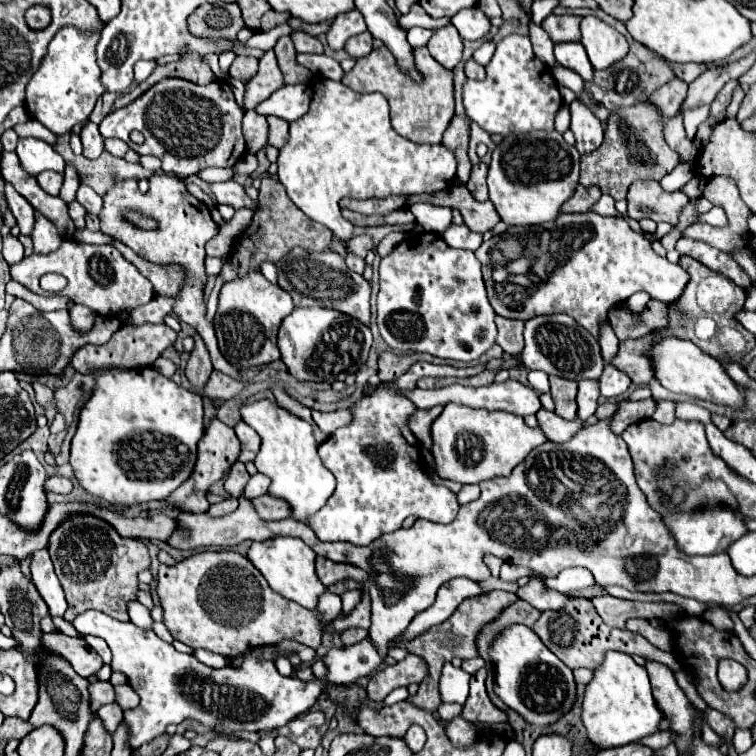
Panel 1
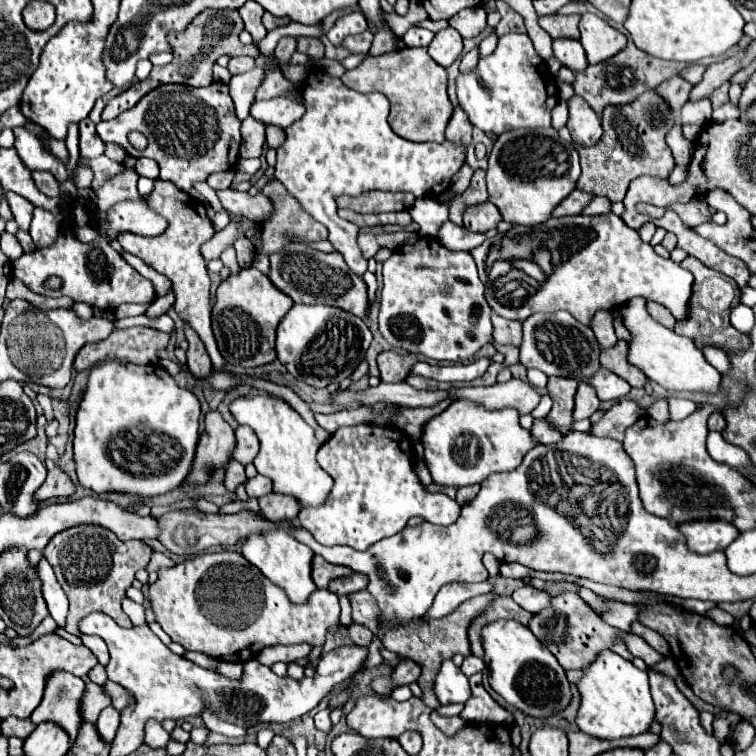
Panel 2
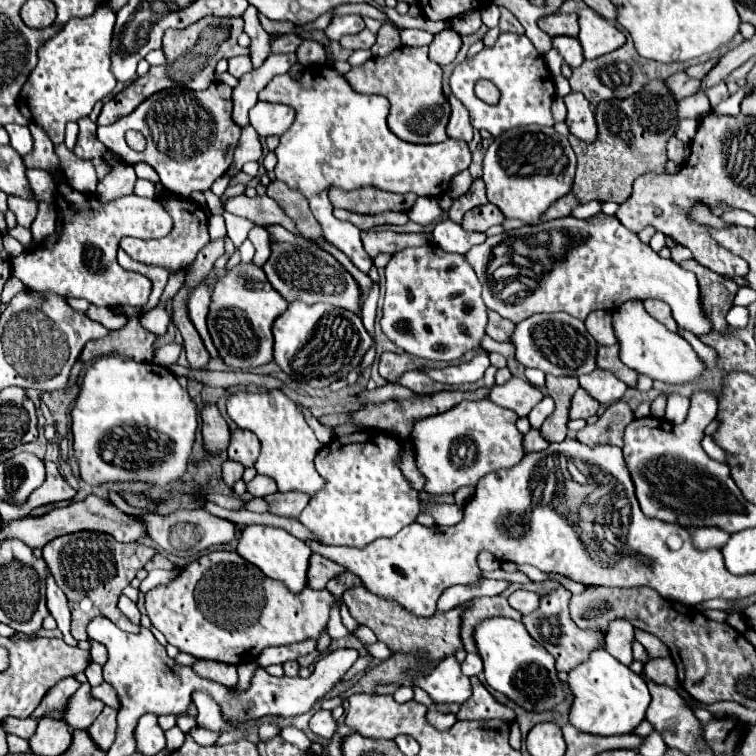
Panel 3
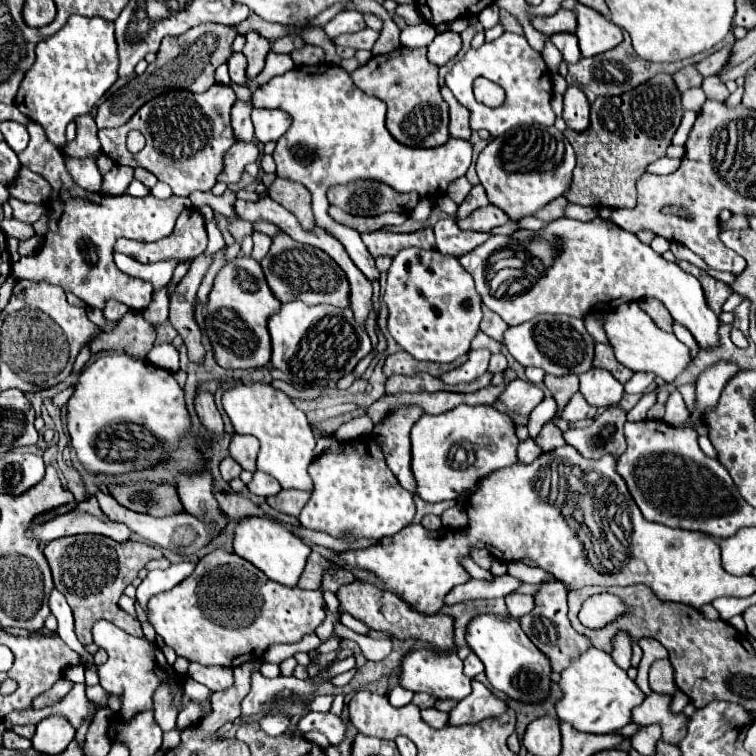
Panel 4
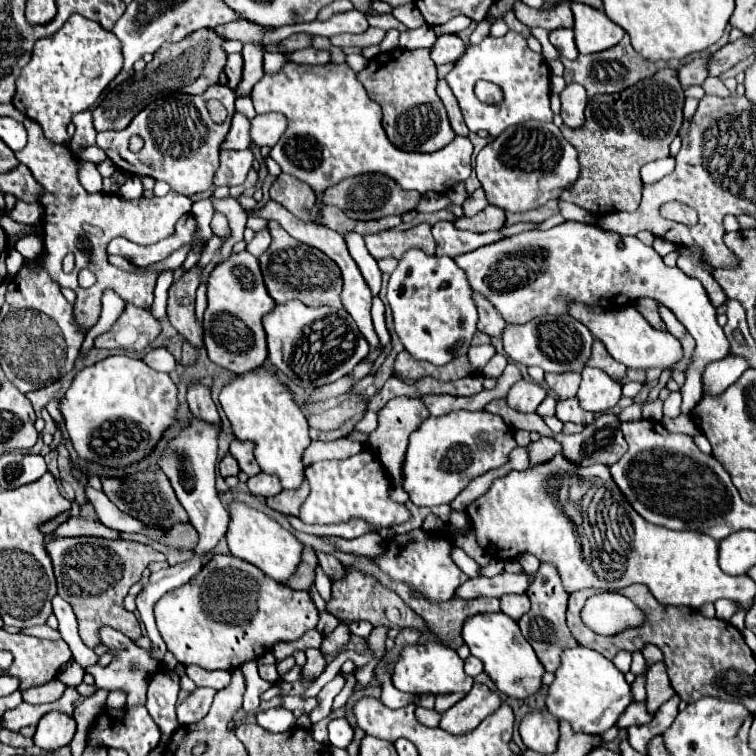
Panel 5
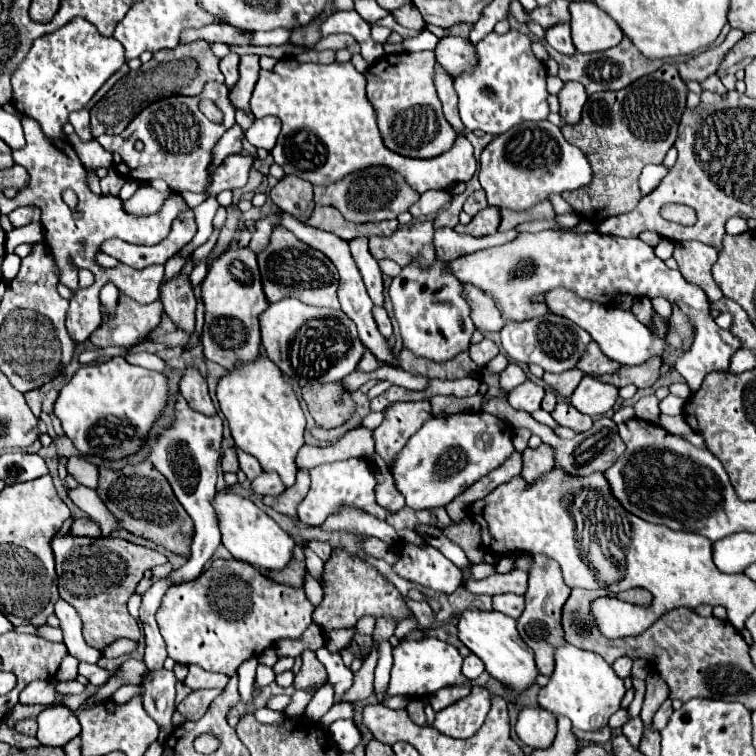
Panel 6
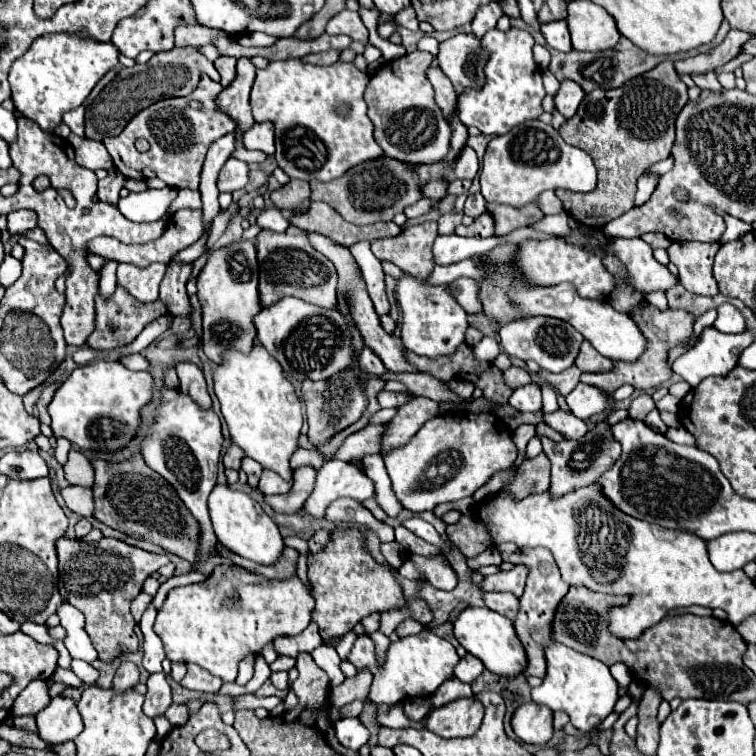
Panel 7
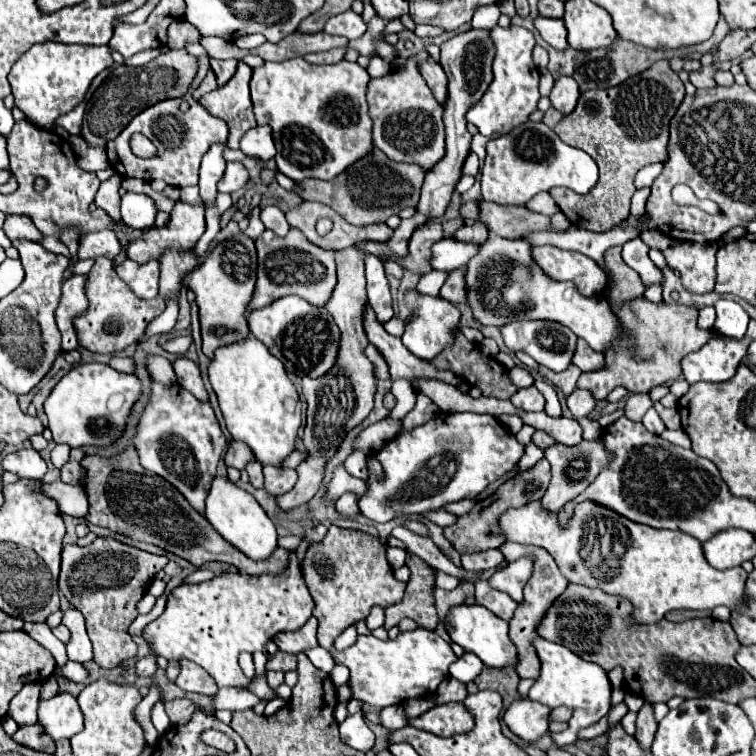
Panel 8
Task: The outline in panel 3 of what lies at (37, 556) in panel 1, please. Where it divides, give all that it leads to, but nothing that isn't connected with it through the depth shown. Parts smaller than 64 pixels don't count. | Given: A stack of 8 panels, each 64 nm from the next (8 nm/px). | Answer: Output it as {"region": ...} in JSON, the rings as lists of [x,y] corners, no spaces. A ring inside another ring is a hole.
{"region":[[[48,570],[48,578],[46,578],[46,600],[48,600],[48,610],[54,616],[54,620],[58,622],[58,630],[64,634],[66,644],[76,646],[76,640],[70,636],[70,608],[68,608],[68,600],[64,596],[64,592],[58,588],[58,584],[54,582],[52,572]]]}

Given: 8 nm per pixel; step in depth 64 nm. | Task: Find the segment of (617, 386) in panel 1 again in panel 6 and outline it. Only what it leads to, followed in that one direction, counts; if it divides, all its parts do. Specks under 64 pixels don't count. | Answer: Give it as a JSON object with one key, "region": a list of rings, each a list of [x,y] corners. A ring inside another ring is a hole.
{"region":[[[584,374],[578,388],[570,397],[570,403],[588,416],[606,414],[616,400],[618,388],[614,388],[612,384],[604,384],[600,378],[592,374]]]}

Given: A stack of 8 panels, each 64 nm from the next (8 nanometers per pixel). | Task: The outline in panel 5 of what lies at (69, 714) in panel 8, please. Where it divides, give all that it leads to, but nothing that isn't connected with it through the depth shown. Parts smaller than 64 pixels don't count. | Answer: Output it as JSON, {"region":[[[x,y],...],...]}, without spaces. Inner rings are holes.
{"region":[[[48,712],[38,722],[34,744],[42,750],[60,750],[72,742],[74,732],[76,732],[74,718],[62,712]]]}

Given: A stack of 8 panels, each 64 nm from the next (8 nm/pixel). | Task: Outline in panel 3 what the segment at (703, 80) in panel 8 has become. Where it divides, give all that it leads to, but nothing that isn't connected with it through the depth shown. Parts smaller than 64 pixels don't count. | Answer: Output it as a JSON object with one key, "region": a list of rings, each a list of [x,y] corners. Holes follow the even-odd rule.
{"region":[[[726,82],[718,84],[716,88],[710,88],[710,90],[706,92],[706,96],[710,98],[710,104],[712,104],[712,106],[720,104],[722,100],[726,100],[726,98],[728,98],[728,88],[726,88]]]}

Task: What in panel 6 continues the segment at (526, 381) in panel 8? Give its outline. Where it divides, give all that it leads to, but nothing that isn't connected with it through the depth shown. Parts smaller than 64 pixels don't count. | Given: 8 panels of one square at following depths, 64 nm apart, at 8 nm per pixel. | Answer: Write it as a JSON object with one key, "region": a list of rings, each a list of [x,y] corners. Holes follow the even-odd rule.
{"region":[[[508,364],[506,370],[500,374],[500,388],[504,392],[510,392],[512,388],[516,388],[518,384],[522,384],[526,380],[526,374],[522,372],[522,368],[518,364]]]}

